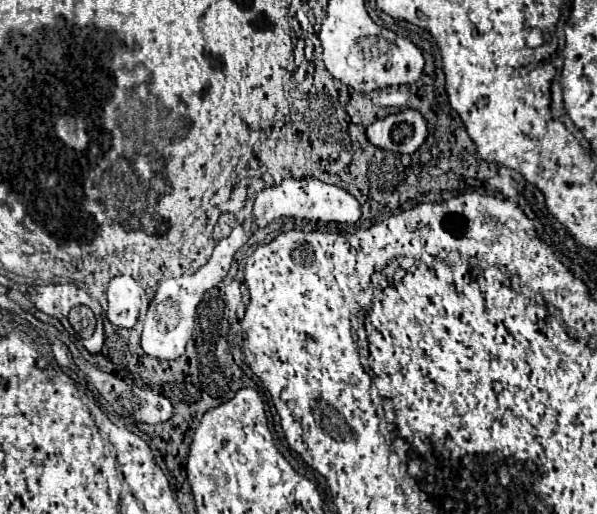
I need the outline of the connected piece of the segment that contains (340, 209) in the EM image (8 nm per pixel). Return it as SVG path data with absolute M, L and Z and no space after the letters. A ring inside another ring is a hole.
M286 177L280 185L268 187L256 195L254 201L254 223L264 227L278 217L300 217L308 221L338 221L338 223L356 223L360 219L360 203L344 189L336 185L322 183L314 177L294 179Z

